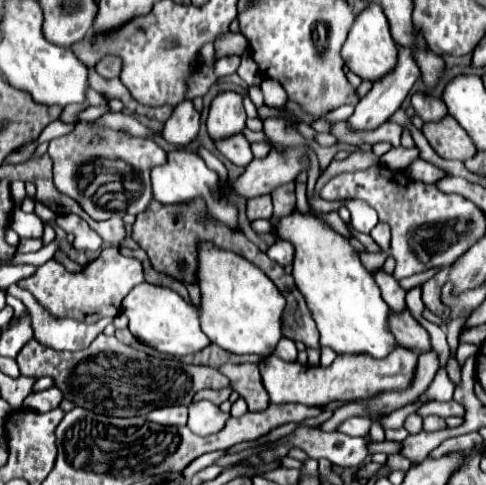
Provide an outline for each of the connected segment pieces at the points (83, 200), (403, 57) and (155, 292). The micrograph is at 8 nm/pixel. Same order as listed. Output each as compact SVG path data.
M77 122L77 128L67 134L67 136L61 136L61 138L55 138L49 142L49 156L53 158L53 180L55 180L55 186L59 192L71 196L73 200L77 200L79 204L83 204L83 210L95 218L95 220L107 220L113 216L113 212L97 206L89 196L85 196L81 190L79 190L79 182L77 182L77 176L79 176L79 168L89 162L89 160L95 160L95 158L109 158L109 160L123 160L127 162L131 168L135 168L141 176L141 184L143 184L143 192L139 198L135 198L127 212L131 214L139 214L139 212L145 212L147 210L147 204L151 204L153 200L153 192L151 192L151 168L155 166L161 166L167 162L167 152L161 150L151 138L127 138L125 134L121 132L113 132L109 128L101 130L101 128L93 128L89 122Z
M399 46L399 66L393 72L389 72L387 76L383 76L383 80L377 80L373 84L371 92L359 100L353 116L347 120L349 128L351 130L375 130L375 128L379 128L383 122L387 122L395 114L395 110L401 108L403 100L407 98L409 90L413 88L413 84L419 76L421 76L421 72L419 72L419 66L415 64L413 56L411 56L411 50Z
M139 284L135 286L123 300L123 314L129 318L129 330L131 334L141 340L143 344L171 356L187 356L195 354L211 340L203 334L201 330L201 320L199 320L199 310L185 302L177 292L153 284Z

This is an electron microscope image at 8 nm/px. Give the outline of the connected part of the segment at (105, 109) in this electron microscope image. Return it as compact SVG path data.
M109 105L101 107L89 106L86 110L82 111L79 114L78 120L94 121L97 118L103 116L103 114L107 114L109 112L111 112Z

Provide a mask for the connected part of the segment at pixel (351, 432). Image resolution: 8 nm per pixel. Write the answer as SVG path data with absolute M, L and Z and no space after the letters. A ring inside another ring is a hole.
M347 418L337 430L347 436L367 436L371 426L369 418Z

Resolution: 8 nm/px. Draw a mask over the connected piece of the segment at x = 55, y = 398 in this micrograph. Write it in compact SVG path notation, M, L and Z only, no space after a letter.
M53 386L53 388L49 388L49 390L29 394L27 400L25 400L25 408L33 408L33 410L37 410L37 412L49 412L49 410L57 408L61 400L63 400L61 392Z

